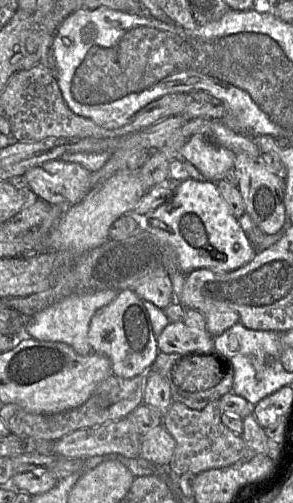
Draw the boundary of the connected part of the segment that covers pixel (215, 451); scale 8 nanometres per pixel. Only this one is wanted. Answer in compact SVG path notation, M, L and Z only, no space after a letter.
M219 400L210 402L202 410L193 410L179 402L173 402L162 415L162 425L175 439L175 450L169 463L177 475L228 467L248 459L248 449L240 435L228 429L221 421Z

